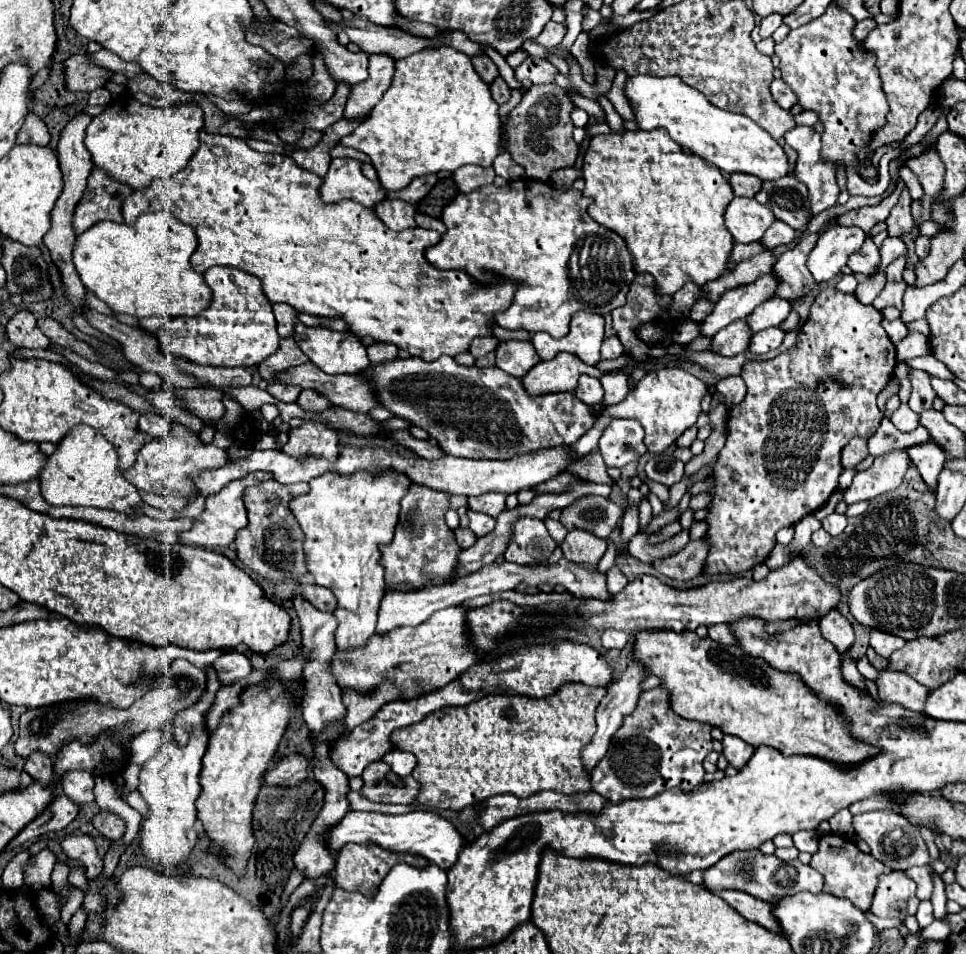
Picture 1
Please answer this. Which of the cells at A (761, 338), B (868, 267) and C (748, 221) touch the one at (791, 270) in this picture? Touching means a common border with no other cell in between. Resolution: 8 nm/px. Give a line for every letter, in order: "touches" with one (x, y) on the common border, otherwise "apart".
A: apart
B: apart
C: apart

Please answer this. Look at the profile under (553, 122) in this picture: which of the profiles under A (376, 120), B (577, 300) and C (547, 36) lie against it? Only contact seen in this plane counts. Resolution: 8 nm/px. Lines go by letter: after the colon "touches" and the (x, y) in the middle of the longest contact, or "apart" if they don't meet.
A: touches (502, 132)
B: touches (536, 180)
C: apart

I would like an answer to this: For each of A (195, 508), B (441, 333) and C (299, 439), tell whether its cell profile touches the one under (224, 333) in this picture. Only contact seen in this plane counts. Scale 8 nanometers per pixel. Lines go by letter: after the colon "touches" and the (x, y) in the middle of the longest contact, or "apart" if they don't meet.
A: apart
B: touches (248, 273)
C: apart

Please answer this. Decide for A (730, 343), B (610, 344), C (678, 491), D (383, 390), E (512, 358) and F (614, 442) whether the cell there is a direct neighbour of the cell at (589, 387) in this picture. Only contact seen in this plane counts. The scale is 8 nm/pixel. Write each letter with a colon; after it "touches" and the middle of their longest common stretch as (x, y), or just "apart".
A: apart
B: apart
C: apart
D: touches (582, 400)
E: apart
F: apart

